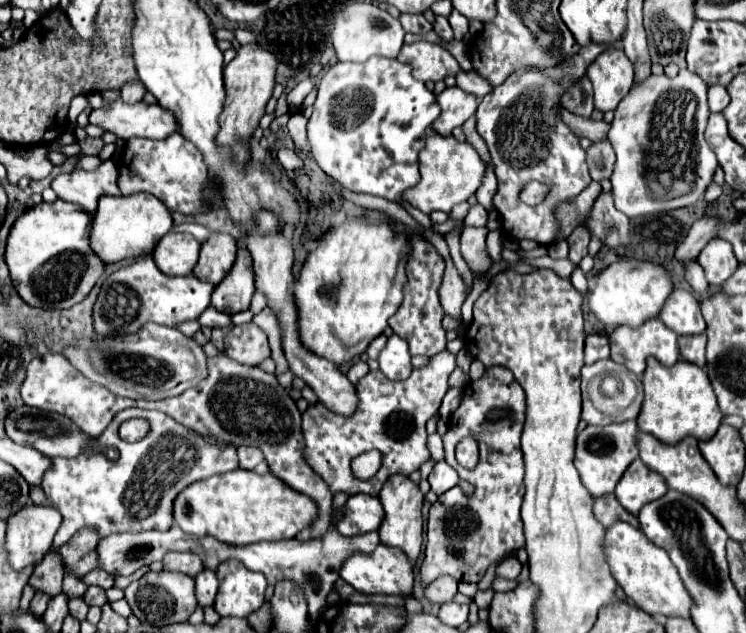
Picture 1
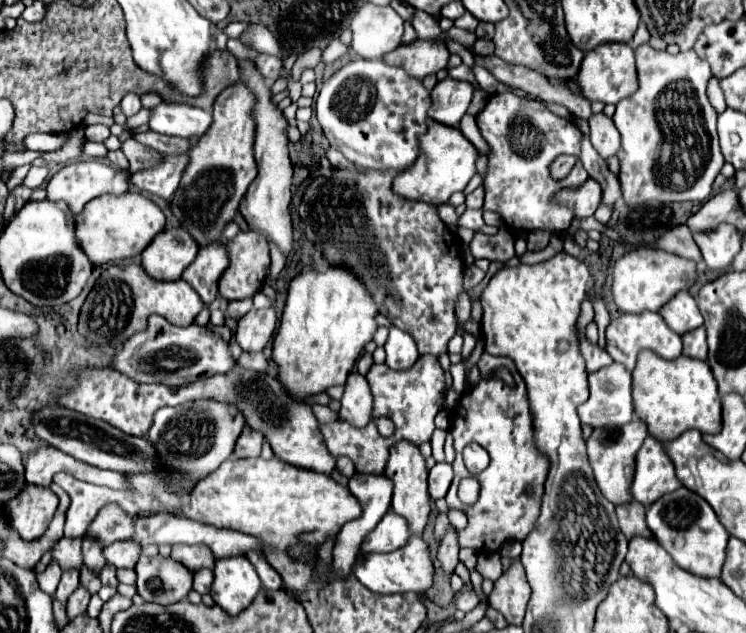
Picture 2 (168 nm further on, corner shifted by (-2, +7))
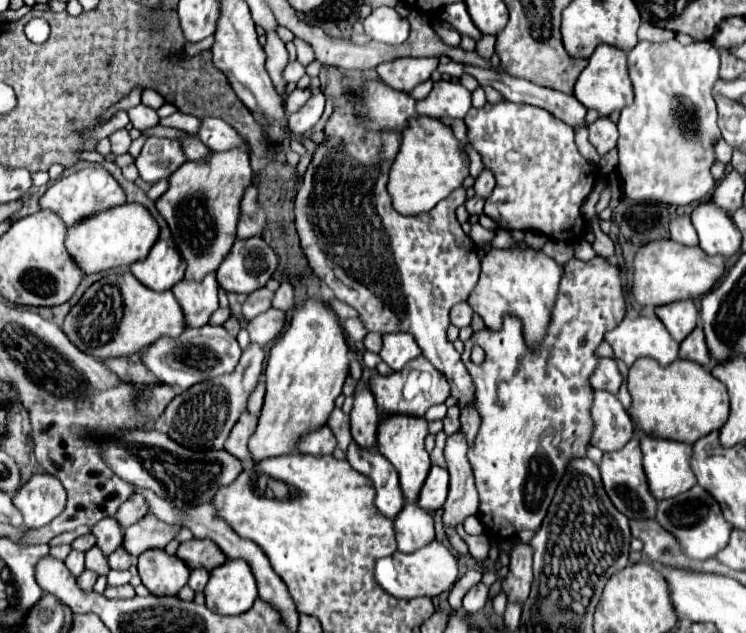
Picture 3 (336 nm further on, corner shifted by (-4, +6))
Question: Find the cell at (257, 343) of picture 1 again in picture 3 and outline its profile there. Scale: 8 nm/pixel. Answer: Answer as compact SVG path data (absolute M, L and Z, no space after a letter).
M268 309L260 315L256 315L254 319L248 321L250 341L266 347L270 341L274 341L278 337L278 333L284 327L284 321L286 321L286 315L278 309Z

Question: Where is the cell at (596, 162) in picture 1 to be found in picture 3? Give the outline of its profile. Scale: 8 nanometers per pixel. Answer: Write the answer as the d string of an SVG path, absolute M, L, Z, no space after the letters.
M600 117L592 125L588 125L590 143L596 147L598 155L606 155L610 149L616 147L618 141L618 129L616 123L612 123L608 117Z

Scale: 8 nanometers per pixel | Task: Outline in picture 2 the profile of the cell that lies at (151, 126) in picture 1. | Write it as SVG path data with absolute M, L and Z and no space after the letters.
M168 102L158 104L152 110L150 118L150 130L182 138L190 136L200 138L210 128L210 124L212 124L210 112L188 104L168 104Z

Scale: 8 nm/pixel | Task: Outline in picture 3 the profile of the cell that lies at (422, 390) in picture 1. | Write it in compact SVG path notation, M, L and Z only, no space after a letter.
M422 355L416 357L414 361L410 361L402 371L394 371L390 375L374 373L370 377L370 389L374 391L380 417L388 417L388 415L424 417L424 413L430 407L440 405L450 397L450 385L446 381L446 377Z

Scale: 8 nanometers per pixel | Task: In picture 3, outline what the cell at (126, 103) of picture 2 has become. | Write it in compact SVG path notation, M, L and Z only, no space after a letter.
M142 103L138 107L134 107L134 109L130 109L128 117L130 117L130 123L134 125L134 129L138 129L138 131L154 127L160 121L158 115L156 115L156 111L150 109L150 107L146 107L146 105L142 105Z

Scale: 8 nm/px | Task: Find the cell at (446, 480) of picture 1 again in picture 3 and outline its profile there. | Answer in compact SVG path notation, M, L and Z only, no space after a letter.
M432 465L428 479L420 491L418 505L422 509L442 509L446 497L448 497L448 471L444 467Z

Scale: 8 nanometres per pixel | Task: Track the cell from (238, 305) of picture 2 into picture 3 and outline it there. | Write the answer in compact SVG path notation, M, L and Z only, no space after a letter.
M266 287L264 289L258 289L256 293L248 295L248 299L244 301L242 305L242 315L250 321L252 317L264 313L266 309L270 309L270 299L272 299L272 291L268 291Z

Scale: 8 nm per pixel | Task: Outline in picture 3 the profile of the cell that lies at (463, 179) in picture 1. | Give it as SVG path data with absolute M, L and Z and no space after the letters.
M416 117L408 125L408 129L402 133L402 145L398 151L398 157L390 169L390 181L388 181L388 193L392 197L392 205L402 215L418 215L424 211L430 211L438 201L448 197L452 191L462 187L462 181L468 177L468 153L464 153L464 145L454 137L452 129L438 119L432 117Z

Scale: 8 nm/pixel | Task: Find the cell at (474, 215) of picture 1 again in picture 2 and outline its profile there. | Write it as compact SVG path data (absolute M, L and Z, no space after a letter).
M484 186L476 188L474 192L470 192L470 196L466 196L468 208L482 208L482 202L484 202Z

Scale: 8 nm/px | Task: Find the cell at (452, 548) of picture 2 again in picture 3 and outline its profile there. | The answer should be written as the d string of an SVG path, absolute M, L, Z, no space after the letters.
M460 431L448 437L444 455L450 473L450 493L442 507L444 511L442 521L444 527L452 527L452 529L462 525L466 517L478 511L478 493L474 487L474 477L472 477L470 463L466 459L466 451L468 451L468 443Z

